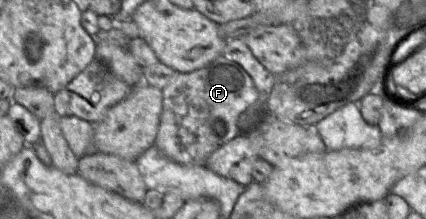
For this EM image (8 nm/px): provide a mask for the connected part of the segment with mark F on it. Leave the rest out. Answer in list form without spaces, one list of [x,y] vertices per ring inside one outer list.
[[[224,54],[206,66],[189,73],[177,72],[161,90],[162,112],[154,145],[170,160],[192,166],[205,166],[211,153],[239,134],[237,120],[250,105],[259,101],[259,93],[249,74],[241,65]]]

